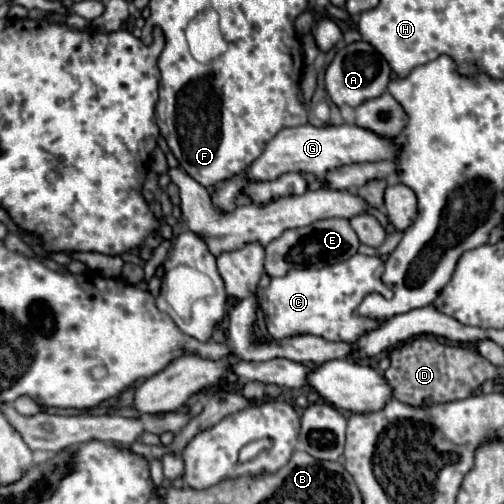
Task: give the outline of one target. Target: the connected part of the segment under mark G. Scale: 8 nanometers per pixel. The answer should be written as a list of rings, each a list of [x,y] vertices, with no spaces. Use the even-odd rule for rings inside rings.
[[[310,124],[296,126],[296,128],[282,128],[264,148],[262,156],[256,158],[244,172],[224,180],[216,186],[212,192],[212,204],[220,208],[220,212],[232,212],[236,208],[236,198],[244,192],[244,188],[250,182],[270,182],[286,172],[312,172],[318,178],[326,174],[326,170],[334,170],[344,164],[356,164],[356,162],[378,162],[378,160],[390,160],[394,158],[398,148],[392,144],[392,140],[380,138],[374,132],[368,132],[364,128],[342,124],[342,126],[324,126],[316,128]]]

